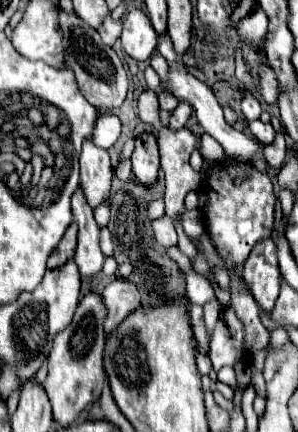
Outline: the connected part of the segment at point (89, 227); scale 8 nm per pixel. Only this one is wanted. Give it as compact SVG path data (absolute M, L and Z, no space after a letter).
M81 186L73 194L71 210L73 210L73 218L79 226L75 262L79 266L79 272L81 272L83 280L89 280L89 278L93 278L95 274L101 272L103 252L99 248L99 226L93 218L93 208L85 202L85 194L83 194Z

